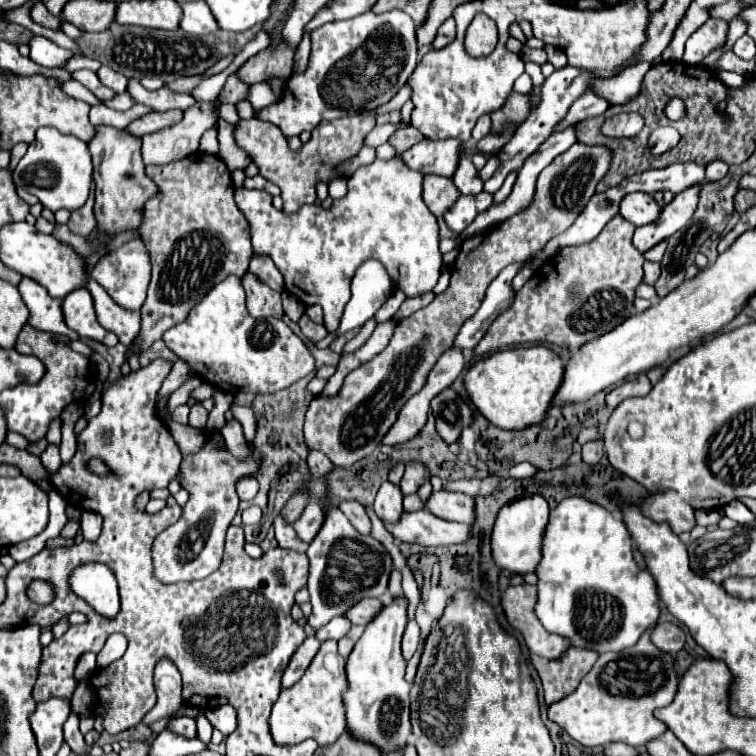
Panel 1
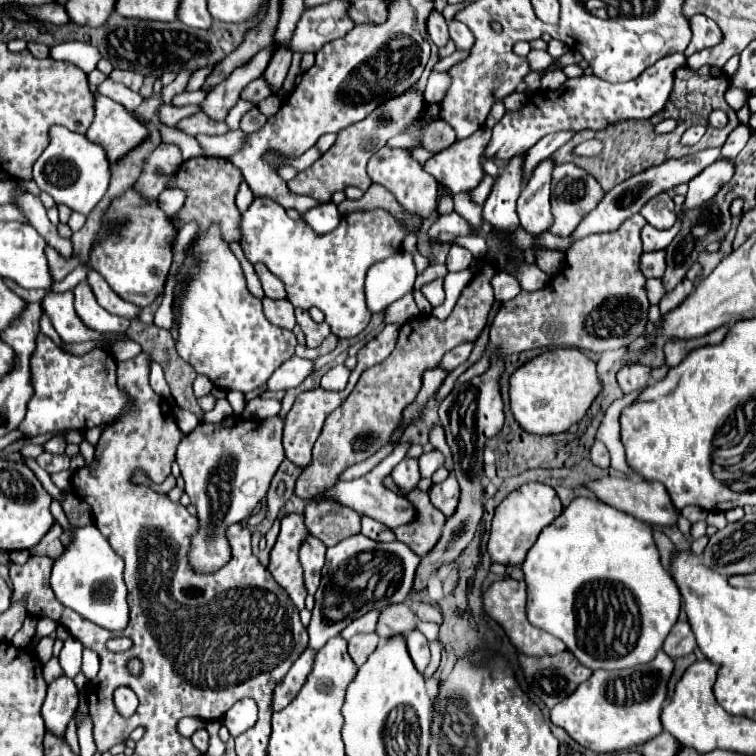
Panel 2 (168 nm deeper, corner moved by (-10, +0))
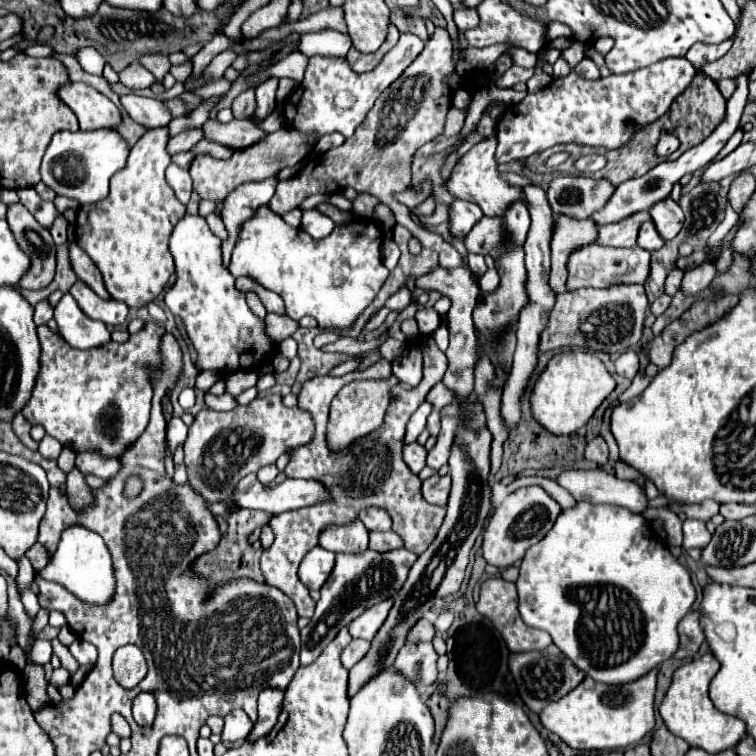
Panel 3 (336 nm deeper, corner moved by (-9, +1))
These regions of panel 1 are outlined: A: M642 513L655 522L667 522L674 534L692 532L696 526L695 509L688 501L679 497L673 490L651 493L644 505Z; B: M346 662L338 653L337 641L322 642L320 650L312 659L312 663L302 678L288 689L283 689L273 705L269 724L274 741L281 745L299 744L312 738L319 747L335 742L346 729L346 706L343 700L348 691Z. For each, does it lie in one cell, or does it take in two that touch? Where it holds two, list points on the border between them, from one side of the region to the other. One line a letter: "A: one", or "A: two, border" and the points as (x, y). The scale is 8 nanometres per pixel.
A: one
B: one

